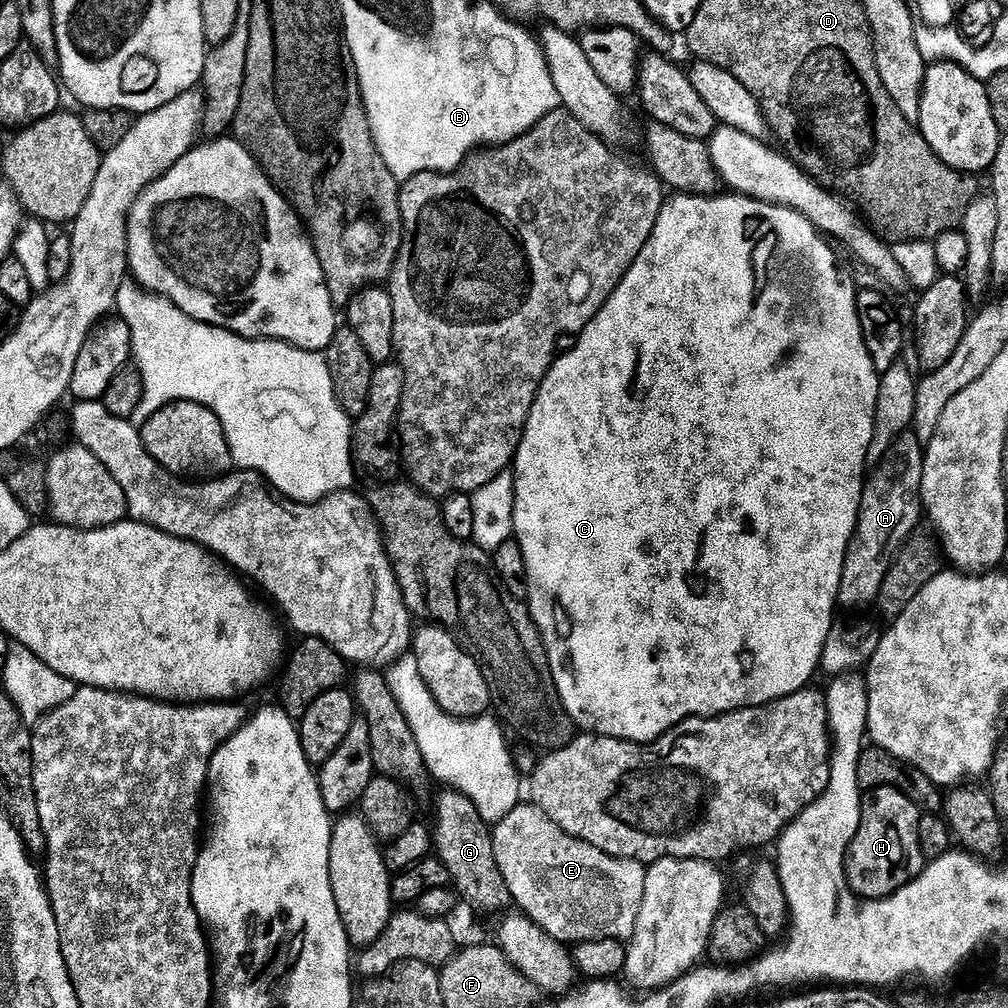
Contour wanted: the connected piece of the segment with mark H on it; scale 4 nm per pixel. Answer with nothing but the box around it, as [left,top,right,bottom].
[844,788,926,900]

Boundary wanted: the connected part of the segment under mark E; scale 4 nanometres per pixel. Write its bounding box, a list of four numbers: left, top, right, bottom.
[491,802,648,946]

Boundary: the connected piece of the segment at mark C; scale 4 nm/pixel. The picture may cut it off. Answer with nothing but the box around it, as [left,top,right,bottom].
[512,194,881,746]

